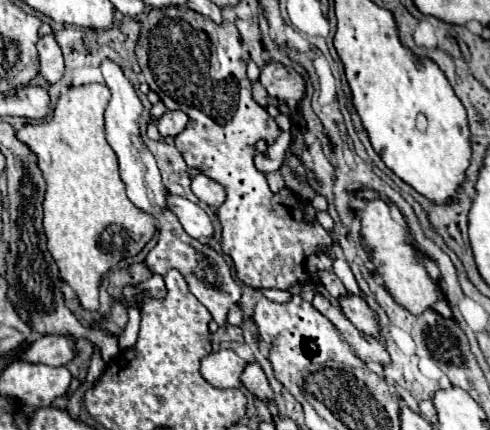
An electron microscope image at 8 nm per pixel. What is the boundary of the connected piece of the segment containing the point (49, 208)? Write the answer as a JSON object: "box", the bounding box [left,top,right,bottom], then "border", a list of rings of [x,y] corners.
{"box":[16,85,154,311],"border":[[[80,85],[66,89],[52,113],[52,119],[46,123],[28,123],[20,131],[16,131],[16,137],[32,149],[32,153],[38,159],[40,171],[44,173],[46,181],[46,193],[44,193],[44,233],[46,233],[46,245],[52,253],[62,281],[66,281],[80,305],[88,311],[98,311],[98,289],[102,275],[114,267],[118,261],[132,257],[142,251],[142,247],[154,237],[154,219],[140,209],[136,209],[124,191],[124,183],[118,173],[118,161],[116,153],[106,141],[104,131],[104,111],[110,101],[110,91],[106,85]]]}

